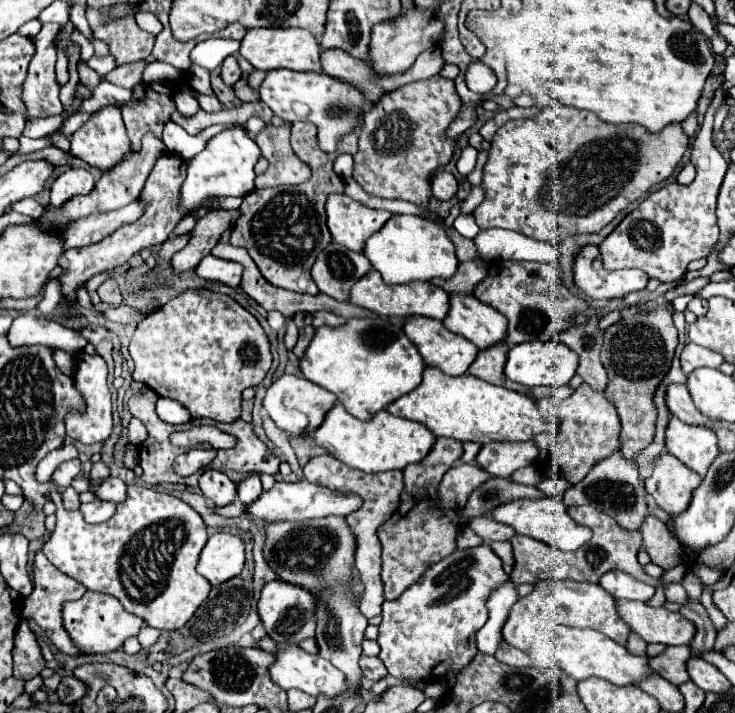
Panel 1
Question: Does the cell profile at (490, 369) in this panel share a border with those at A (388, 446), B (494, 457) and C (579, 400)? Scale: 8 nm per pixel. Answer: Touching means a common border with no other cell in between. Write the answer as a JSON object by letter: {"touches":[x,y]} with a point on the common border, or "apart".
{"A":"apart","B":"apart","C":"apart"}

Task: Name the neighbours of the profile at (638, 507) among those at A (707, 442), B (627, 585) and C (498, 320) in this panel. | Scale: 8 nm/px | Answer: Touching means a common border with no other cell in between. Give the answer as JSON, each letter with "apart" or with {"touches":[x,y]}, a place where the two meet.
{"A":"apart","B":"apart","C":"apart"}

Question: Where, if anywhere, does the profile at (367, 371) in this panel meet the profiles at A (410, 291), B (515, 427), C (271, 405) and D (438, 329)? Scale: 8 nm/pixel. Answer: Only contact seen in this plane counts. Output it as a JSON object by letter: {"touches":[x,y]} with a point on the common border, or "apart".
{"A":{"touches":[384,316]},"B":{"touches":[410,390]},"C":{"touches":[319,385]},"D":{"touches":[413,343]}}

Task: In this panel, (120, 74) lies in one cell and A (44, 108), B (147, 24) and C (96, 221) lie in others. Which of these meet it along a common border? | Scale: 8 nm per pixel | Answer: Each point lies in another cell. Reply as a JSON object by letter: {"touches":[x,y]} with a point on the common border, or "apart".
{"A":"apart","B":"apart","C":"apart"}

